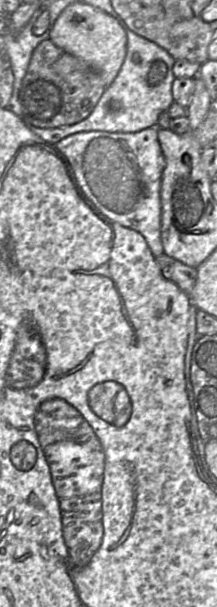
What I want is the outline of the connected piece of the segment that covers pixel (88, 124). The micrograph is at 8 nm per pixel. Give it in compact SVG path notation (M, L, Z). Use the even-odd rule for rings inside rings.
M123 27L127 34L127 53L122 67L114 81L106 87L93 112L84 120L57 128L39 128L29 121L24 123L33 133L48 143L56 144L65 137L84 131L107 132L138 132L157 124L160 114L167 111L174 102L172 95L172 83L175 80L173 65L176 60L163 48L152 41L143 38L128 27ZM134 53L140 55L140 62L134 63ZM162 60L167 65L167 73L164 79L156 85L148 82L148 73L154 61Z

